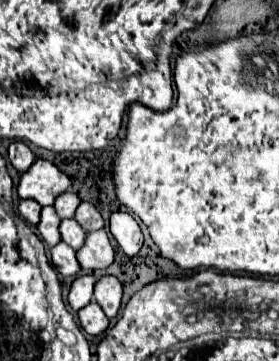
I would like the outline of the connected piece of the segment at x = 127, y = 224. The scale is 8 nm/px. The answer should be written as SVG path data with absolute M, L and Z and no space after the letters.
M128 212L110 214L110 232L126 256L136 256L142 248L144 236L138 222Z

